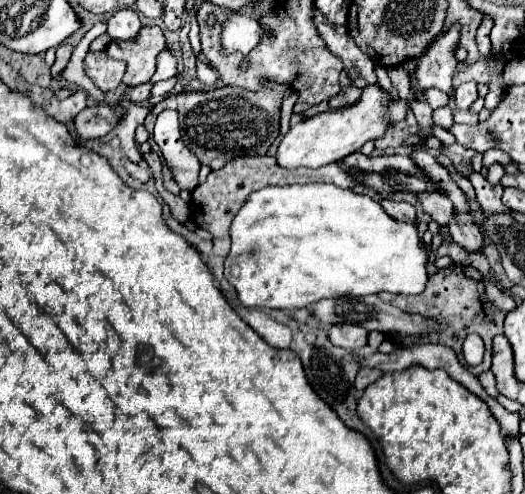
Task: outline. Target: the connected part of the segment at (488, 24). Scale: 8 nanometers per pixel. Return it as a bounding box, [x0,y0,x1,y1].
[477,17,493,57]

